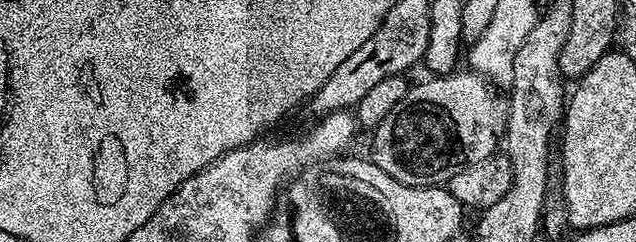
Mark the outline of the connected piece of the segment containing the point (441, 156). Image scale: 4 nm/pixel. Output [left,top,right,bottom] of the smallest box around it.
[370,71,508,179]

